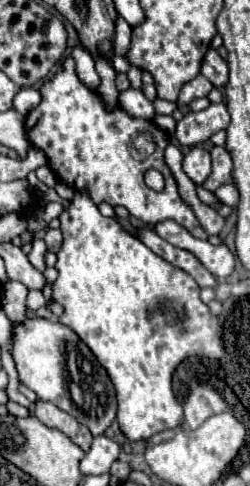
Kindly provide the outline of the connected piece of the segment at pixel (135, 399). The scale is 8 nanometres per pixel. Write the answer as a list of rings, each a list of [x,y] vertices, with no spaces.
[[[78,191],[70,209],[64,211],[60,215],[60,223],[62,223],[62,235],[64,235],[64,243],[62,243],[62,249],[58,251],[58,263],[56,263],[56,269],[58,269],[58,279],[54,283],[54,301],[58,301],[62,307],[64,307],[64,315],[60,317],[60,323],[62,325],[68,325],[70,329],[74,329],[78,333],[78,337],[90,347],[90,351],[96,355],[96,359],[100,361],[100,365],[108,371],[108,377],[110,381],[114,383],[114,389],[116,389],[116,397],[118,397],[118,413],[116,413],[116,419],[118,419],[118,425],[122,429],[122,433],[130,439],[130,441],[146,441],[150,439],[154,433],[160,433],[160,431],[166,431],[166,429],[174,429],[174,427],[180,427],[182,421],[184,421],[184,415],[182,415],[182,405],[176,401],[174,397],[174,391],[172,391],[172,373],[176,371],[176,367],[190,355],[194,357],[206,357],[206,359],[222,359],[224,357],[224,345],[222,345],[222,327],[218,325],[218,317],[210,315],[208,307],[200,301],[200,287],[196,285],[196,281],[182,269],[174,267],[172,263],[168,263],[166,259],[158,257],[156,253],[152,253],[142,241],[138,241],[134,235],[126,233],[120,223],[116,219],[108,219],[104,217],[96,203],[90,199],[90,195],[86,191]]]

